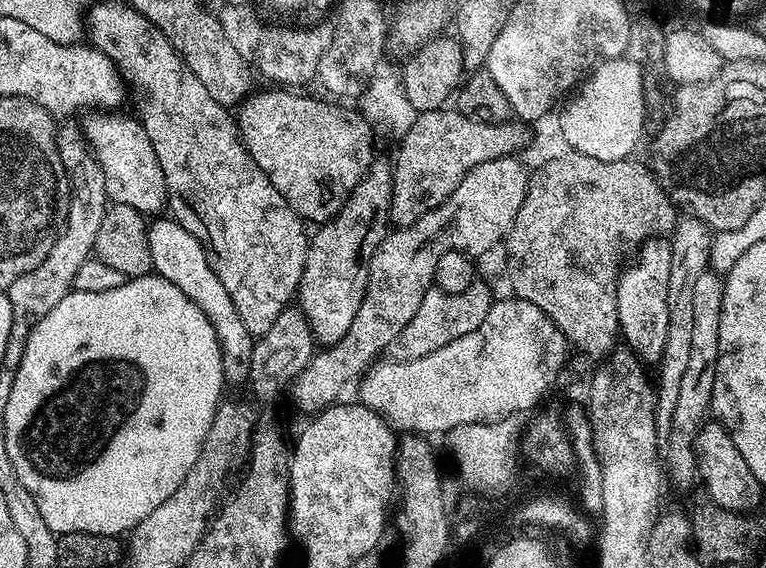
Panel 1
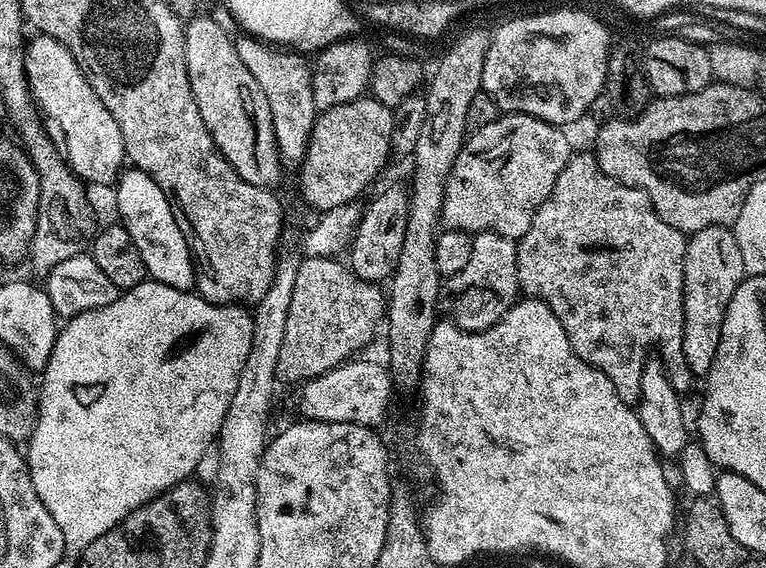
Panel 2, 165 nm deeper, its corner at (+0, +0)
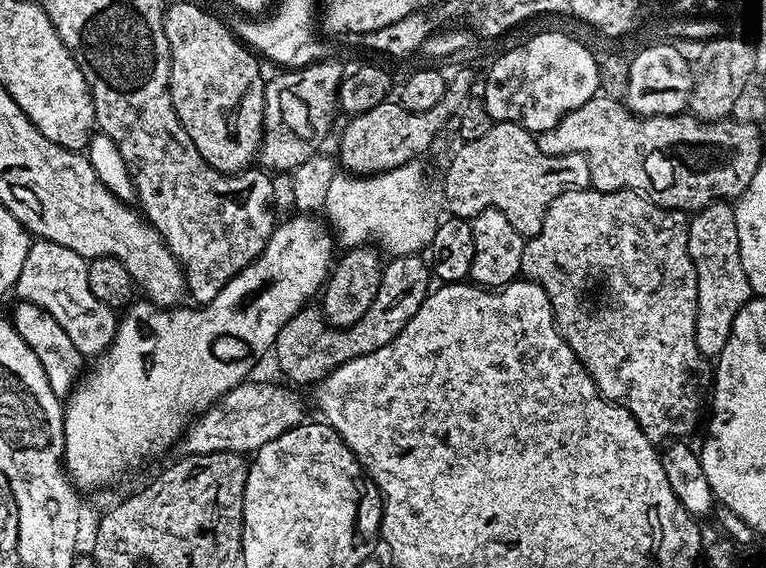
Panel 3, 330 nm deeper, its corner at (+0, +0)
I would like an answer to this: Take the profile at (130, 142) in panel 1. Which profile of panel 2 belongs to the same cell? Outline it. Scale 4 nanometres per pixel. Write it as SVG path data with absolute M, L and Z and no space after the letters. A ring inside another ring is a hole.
M43 34L33 37L33 40L31 37L26 44L25 73L28 75L33 98L43 117L45 131L55 142L61 139L60 128L64 131L62 144L66 149L68 165L81 180L89 185L115 185L125 167L126 157L122 130L118 130L114 114L110 114L110 110L106 110L98 94L94 94L90 82L84 77L84 71L80 69L70 50L62 46L62 42Z

